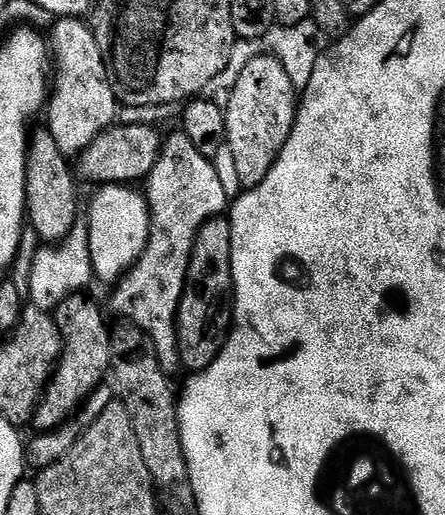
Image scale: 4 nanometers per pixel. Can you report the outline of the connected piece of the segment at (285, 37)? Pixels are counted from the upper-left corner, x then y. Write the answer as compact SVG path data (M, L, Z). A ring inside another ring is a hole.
M312 19L301 22L297 26L273 27L269 30L269 34L263 36L262 40L236 39L233 54L229 54L229 62L225 66L225 70L221 70L221 74L217 74L217 78L213 78L213 82L209 82L206 91L211 94L215 94L214 92L230 93L241 70L245 70L245 66L250 60L264 55L264 53L275 56L277 62L281 62L281 66L285 66L285 74L289 74L289 82L293 82L296 90L305 89L309 86L309 78L313 78L317 58L321 58L324 51L325 37Z

